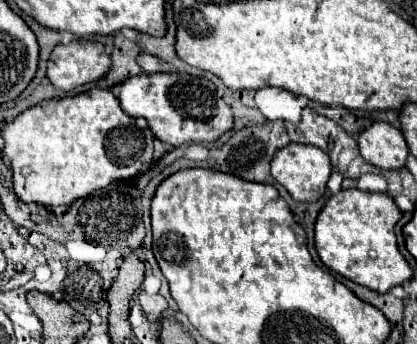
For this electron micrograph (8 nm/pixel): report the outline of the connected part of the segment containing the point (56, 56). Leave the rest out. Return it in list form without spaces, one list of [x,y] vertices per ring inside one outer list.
[[[78,39],[78,41],[72,41],[68,45],[60,43],[52,49],[50,53],[50,59],[48,59],[48,71],[46,71],[46,77],[50,79],[50,83],[58,89],[64,89],[64,91],[72,91],[74,87],[78,85],[84,85],[84,83],[92,83],[96,79],[100,79],[110,67],[110,57],[104,53],[104,47],[102,43],[96,43],[96,41],[86,41],[86,39]]]

